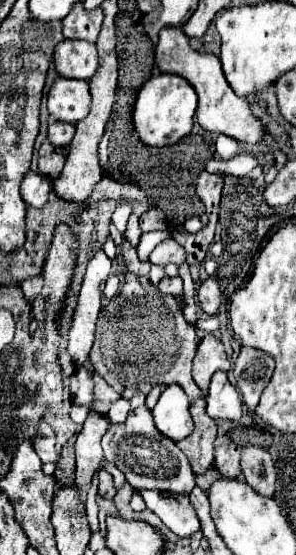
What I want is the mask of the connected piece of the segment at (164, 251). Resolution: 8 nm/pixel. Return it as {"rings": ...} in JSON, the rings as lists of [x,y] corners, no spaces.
{"rings":[[[161,242],[149,256],[149,262],[151,264],[159,264],[159,266],[165,266],[169,262],[173,264],[181,264],[185,260],[185,250],[175,242]]]}

